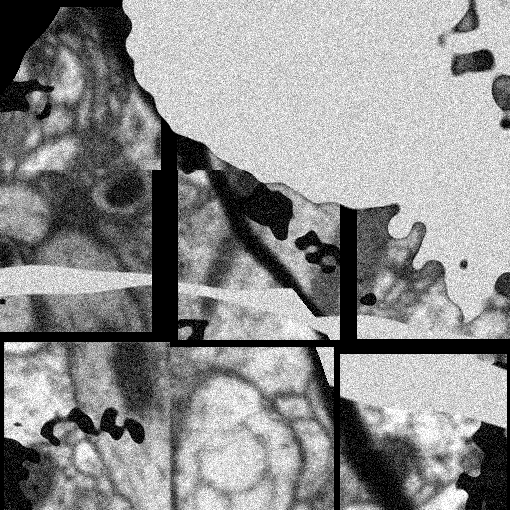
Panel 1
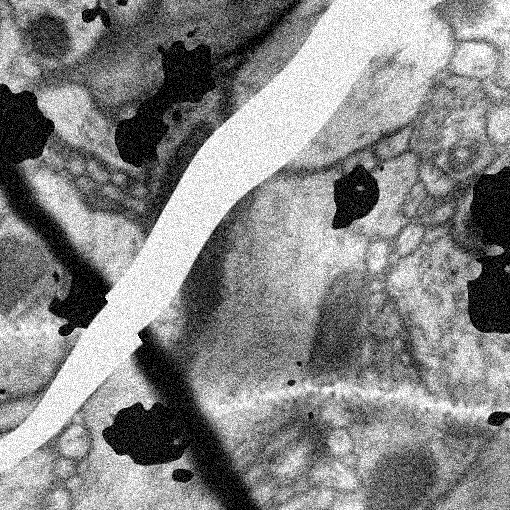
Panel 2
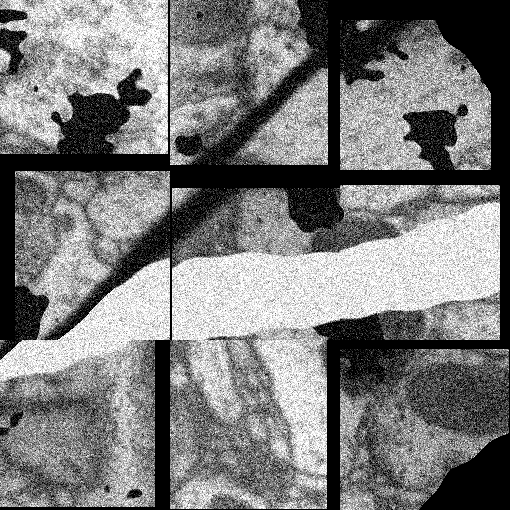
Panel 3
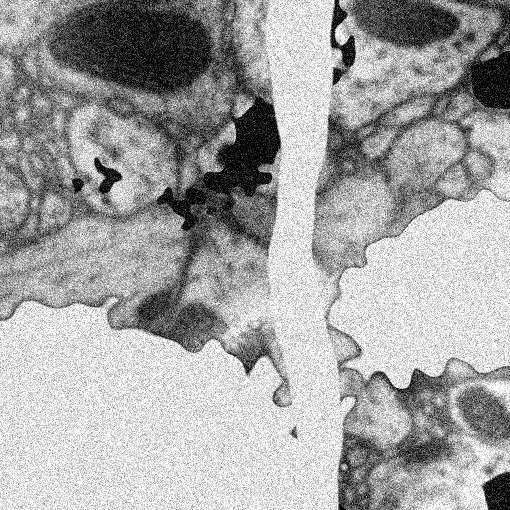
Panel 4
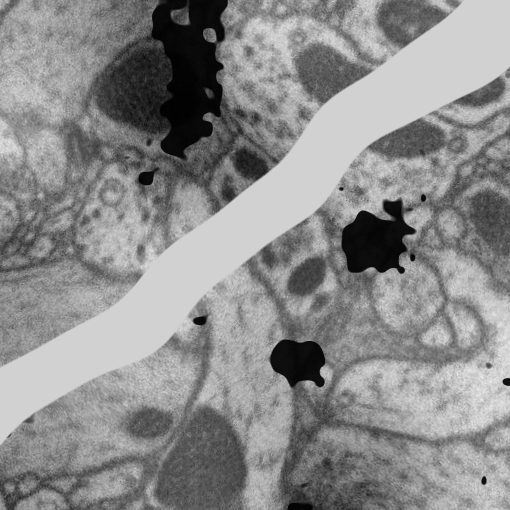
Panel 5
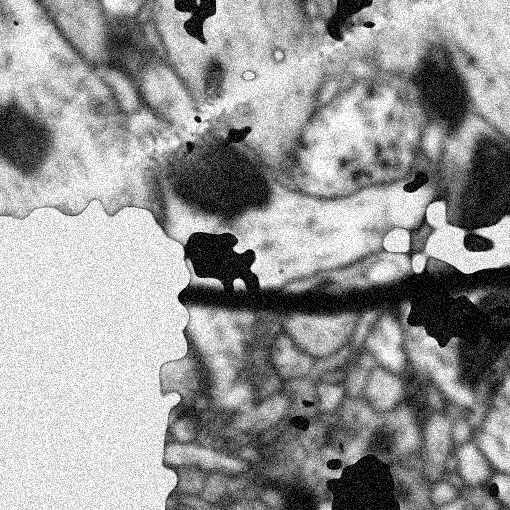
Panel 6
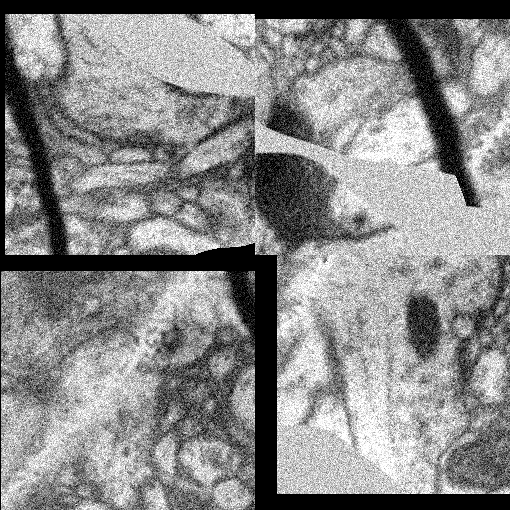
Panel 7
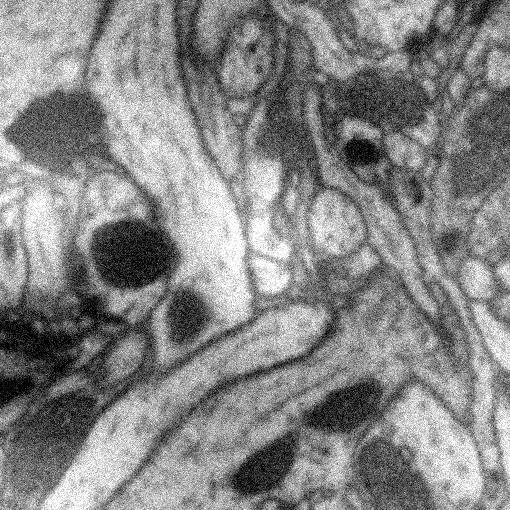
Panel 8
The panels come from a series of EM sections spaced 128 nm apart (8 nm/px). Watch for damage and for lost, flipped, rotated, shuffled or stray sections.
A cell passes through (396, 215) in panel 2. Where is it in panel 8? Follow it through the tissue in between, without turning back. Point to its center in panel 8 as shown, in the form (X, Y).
(335, 222)

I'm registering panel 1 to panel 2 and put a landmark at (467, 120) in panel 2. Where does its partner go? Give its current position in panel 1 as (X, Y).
(364, 502)

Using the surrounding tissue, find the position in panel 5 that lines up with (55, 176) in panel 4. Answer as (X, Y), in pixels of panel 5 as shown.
(62, 216)

